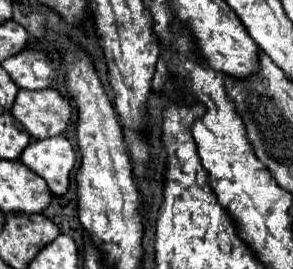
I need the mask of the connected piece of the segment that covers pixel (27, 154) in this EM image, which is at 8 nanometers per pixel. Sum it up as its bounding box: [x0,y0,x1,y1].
[20,136,76,196]

